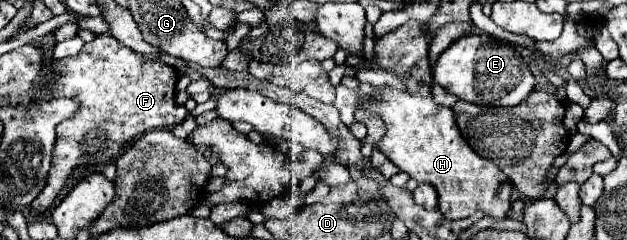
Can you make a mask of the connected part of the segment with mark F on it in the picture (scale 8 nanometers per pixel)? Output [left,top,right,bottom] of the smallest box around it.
[32,33,188,213]

